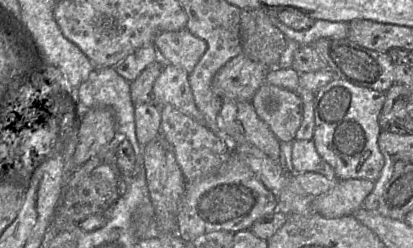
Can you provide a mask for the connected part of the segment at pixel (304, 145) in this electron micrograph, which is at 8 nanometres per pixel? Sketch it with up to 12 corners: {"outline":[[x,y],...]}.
{"outline":[[313,140],[292,142],[292,173],[336,179]]}

